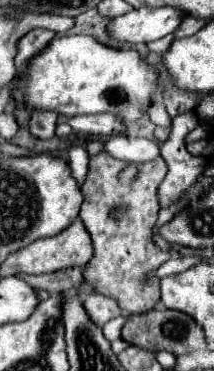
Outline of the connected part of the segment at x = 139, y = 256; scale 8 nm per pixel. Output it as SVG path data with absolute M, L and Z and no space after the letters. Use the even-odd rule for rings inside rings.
M100 151L90 157L88 175L82 185L84 203L80 217L92 237L94 257L86 265L86 283L90 283L98 293L114 297L124 315L146 313L160 303L158 277L154 271L158 265L170 259L166 251L154 247L154 225L156 213L156 189L164 179L168 167L162 157L146 163L128 163L124 175L122 159L114 159Z

